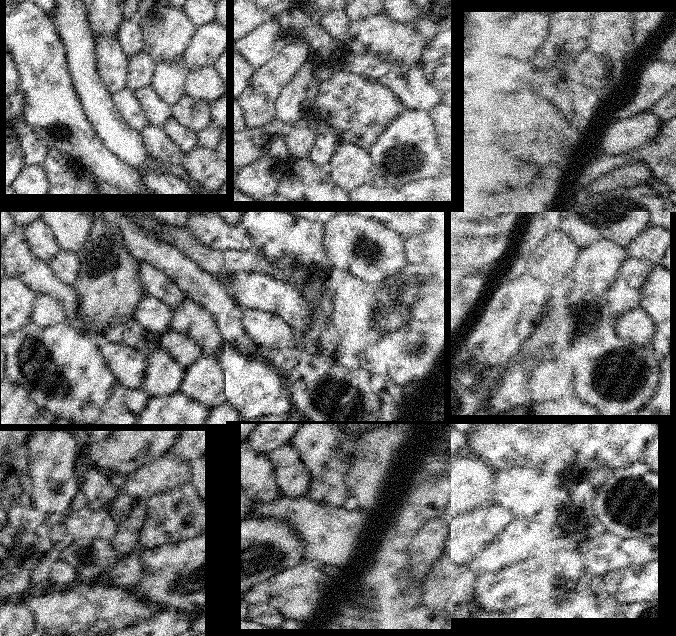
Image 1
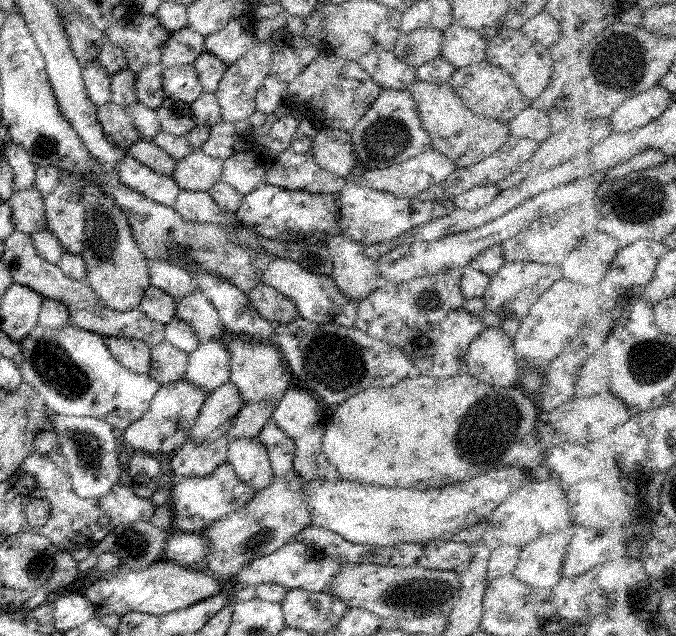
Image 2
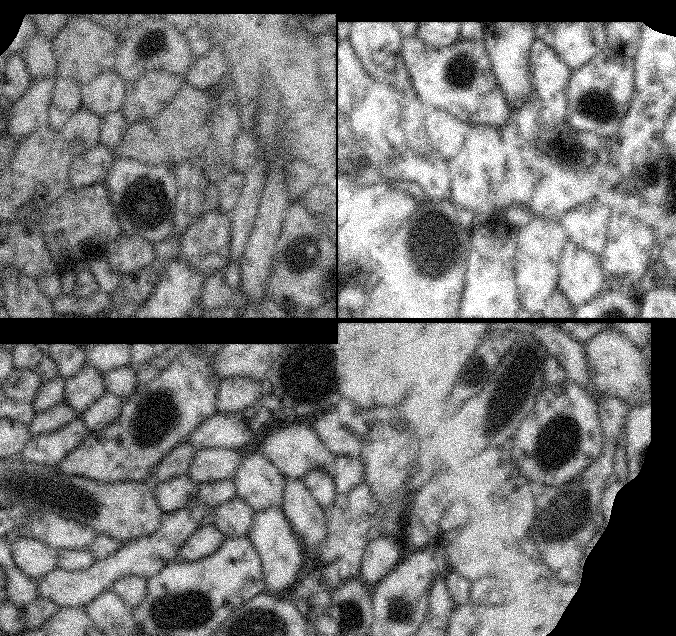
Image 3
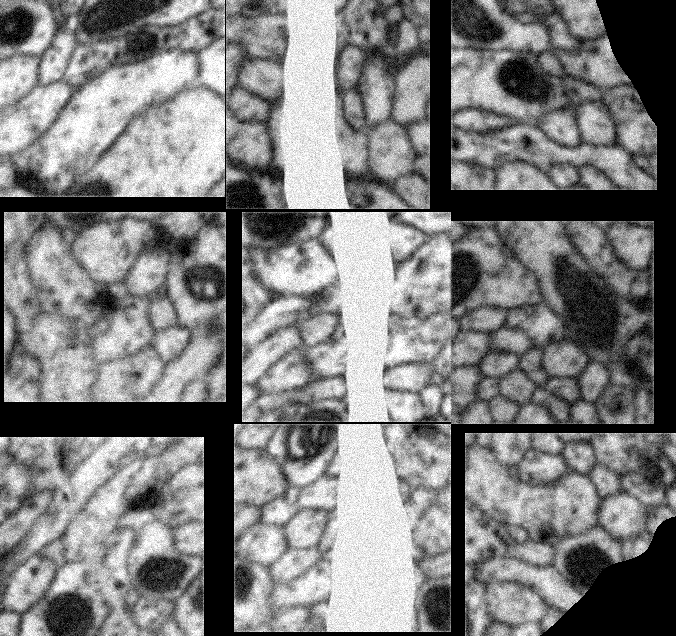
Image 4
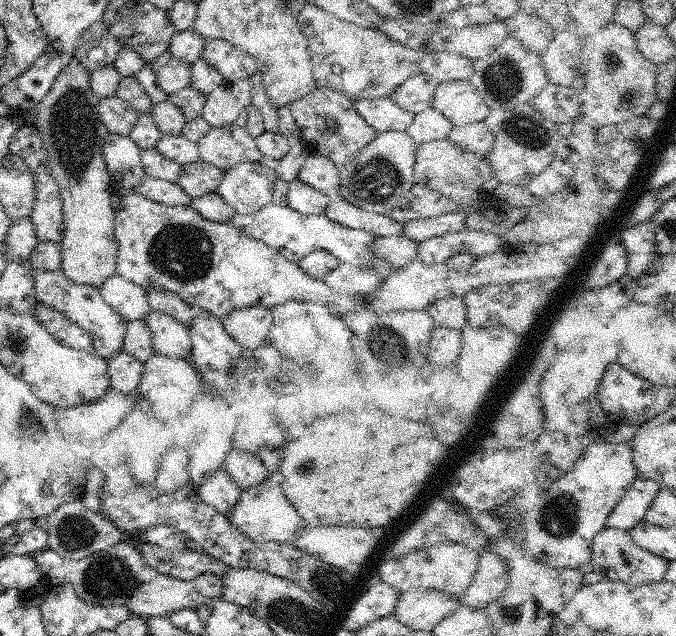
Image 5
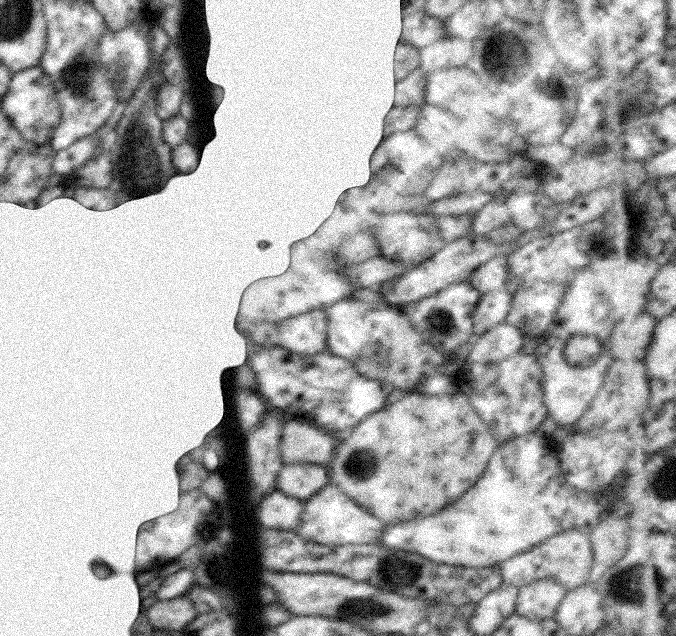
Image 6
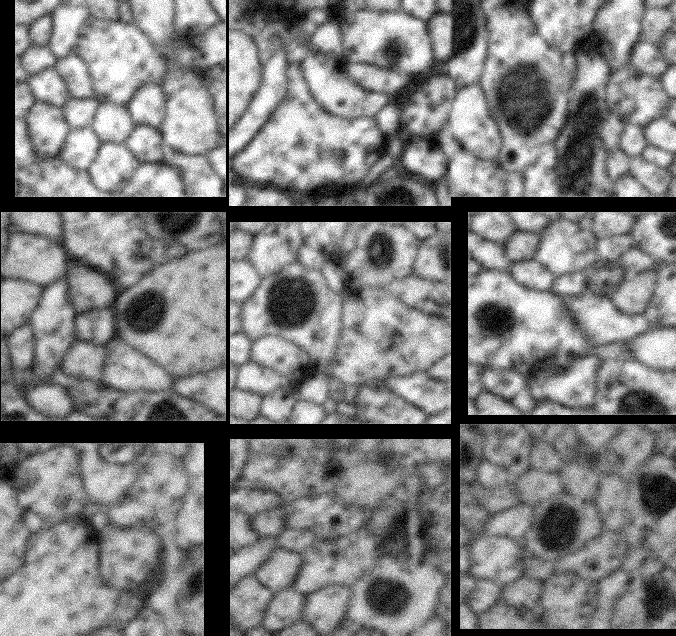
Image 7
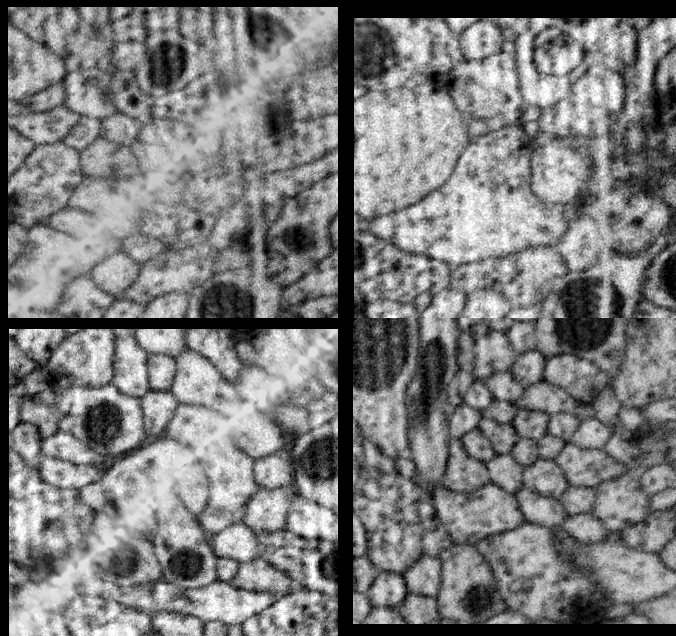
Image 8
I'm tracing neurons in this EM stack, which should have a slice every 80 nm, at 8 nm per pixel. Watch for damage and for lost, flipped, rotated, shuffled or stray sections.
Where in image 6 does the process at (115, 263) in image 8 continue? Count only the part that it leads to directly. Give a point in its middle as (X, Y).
(491, 277)

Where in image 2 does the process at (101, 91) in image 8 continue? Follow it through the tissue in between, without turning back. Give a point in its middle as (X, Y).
(463, 47)

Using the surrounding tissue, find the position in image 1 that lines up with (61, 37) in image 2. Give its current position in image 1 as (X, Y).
(84, 23)

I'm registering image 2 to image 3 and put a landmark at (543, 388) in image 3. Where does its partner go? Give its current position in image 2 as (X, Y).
(417, 622)

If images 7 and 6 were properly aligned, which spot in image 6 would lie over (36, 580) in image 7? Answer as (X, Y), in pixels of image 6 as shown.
(502, 491)

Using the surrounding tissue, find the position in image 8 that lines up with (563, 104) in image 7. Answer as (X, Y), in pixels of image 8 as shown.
(410, 354)

